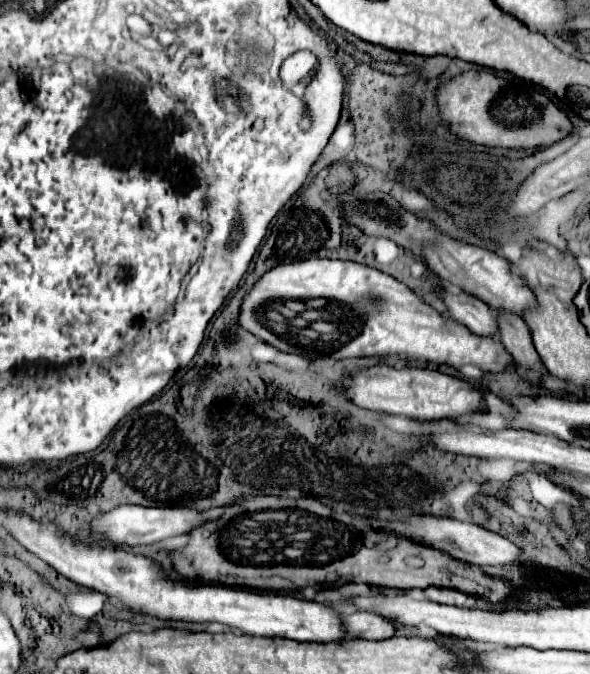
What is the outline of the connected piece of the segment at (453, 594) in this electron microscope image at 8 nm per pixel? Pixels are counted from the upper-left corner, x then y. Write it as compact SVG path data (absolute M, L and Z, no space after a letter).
M429 586L423 590L427 600L439 602L439 604L453 604L453 606L465 606L467 596L455 588L437 588L437 586Z

